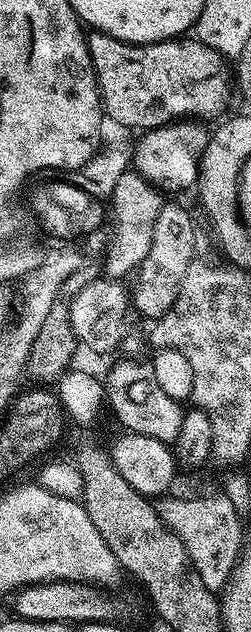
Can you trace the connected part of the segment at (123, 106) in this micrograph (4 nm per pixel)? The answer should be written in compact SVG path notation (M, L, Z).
M95 30L89 31L86 36L88 42L88 53L92 59L92 65L96 71L96 85L100 87L100 103L102 112L105 117L108 116L116 124L121 124L124 128L140 128L139 130L151 130L153 128L161 128L163 124L179 122L185 118L204 118L200 116L216 116L228 104L228 95L234 92L234 84L228 81L228 72L230 76L230 68L228 70L225 57L219 56L210 46L206 46L200 40L195 38L177 38L174 40L163 40L157 44L127 44L118 38L114 38L105 32Z

